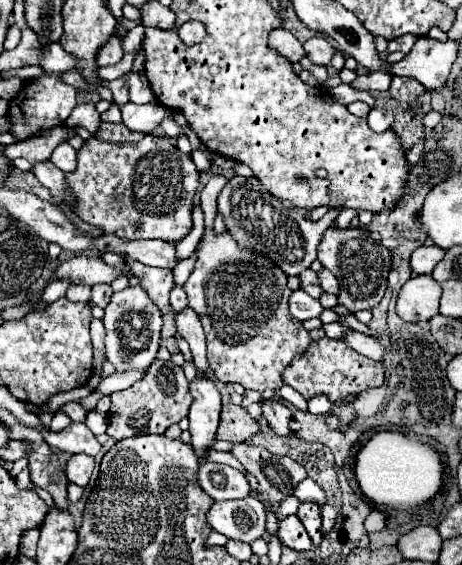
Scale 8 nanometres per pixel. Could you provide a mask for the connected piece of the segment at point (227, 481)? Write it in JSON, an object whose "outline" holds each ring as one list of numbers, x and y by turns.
{"outline":[[202,462,198,468,198,482,212,500,234,500,246,498,250,494,250,486,244,474,226,464]]}

